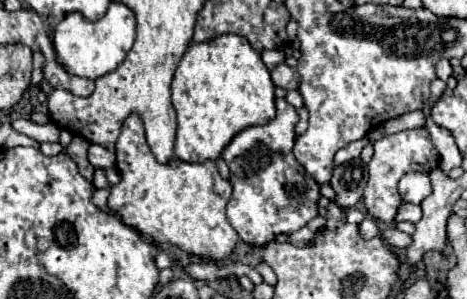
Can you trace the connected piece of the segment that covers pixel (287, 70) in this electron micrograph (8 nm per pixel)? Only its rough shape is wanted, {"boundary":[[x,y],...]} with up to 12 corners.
{"boundary":[[278,64],[272,82],[286,90],[298,88],[298,74],[288,64]]}

